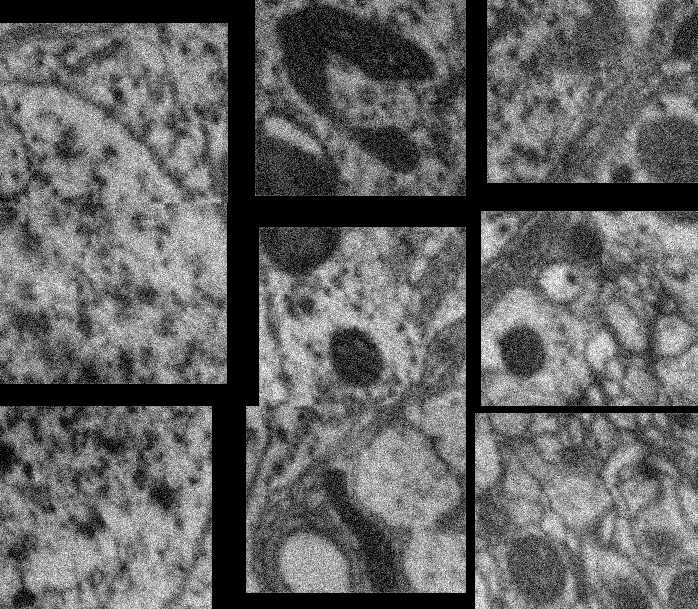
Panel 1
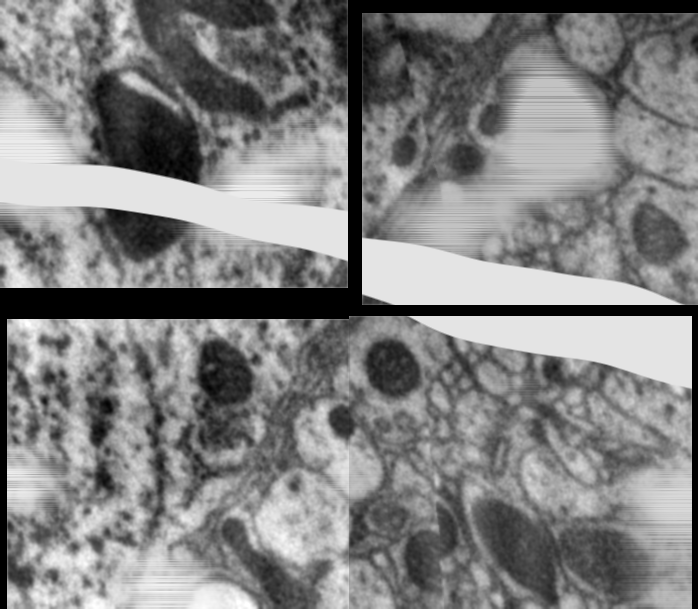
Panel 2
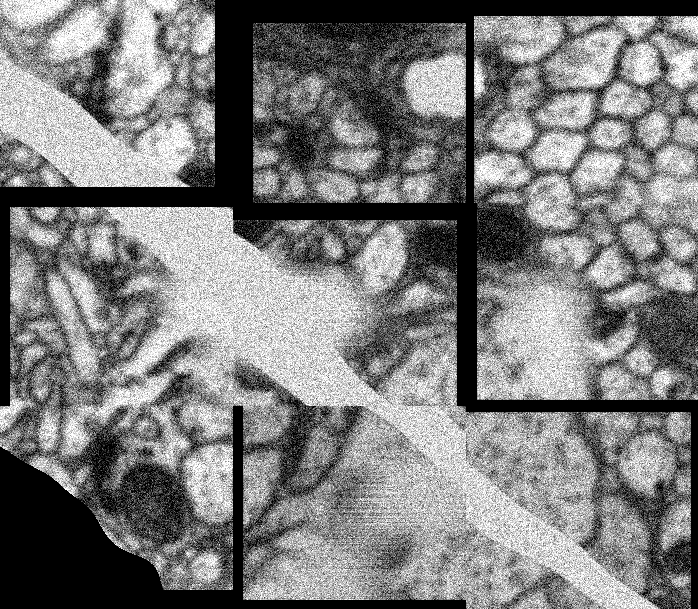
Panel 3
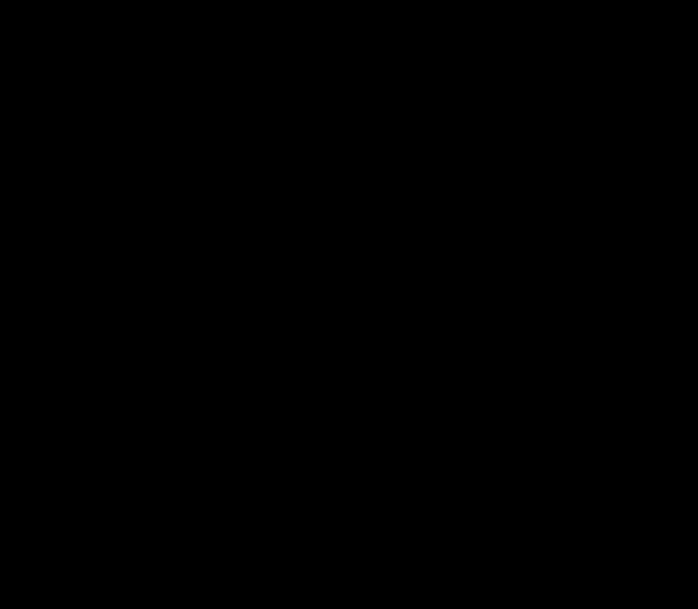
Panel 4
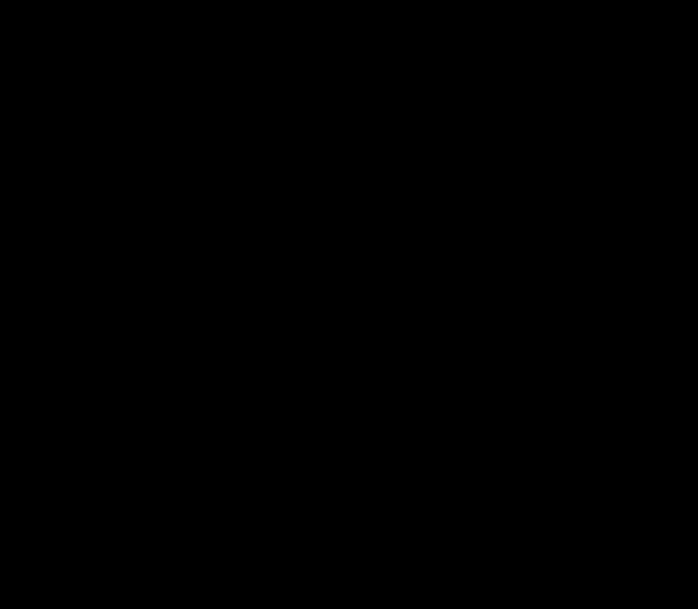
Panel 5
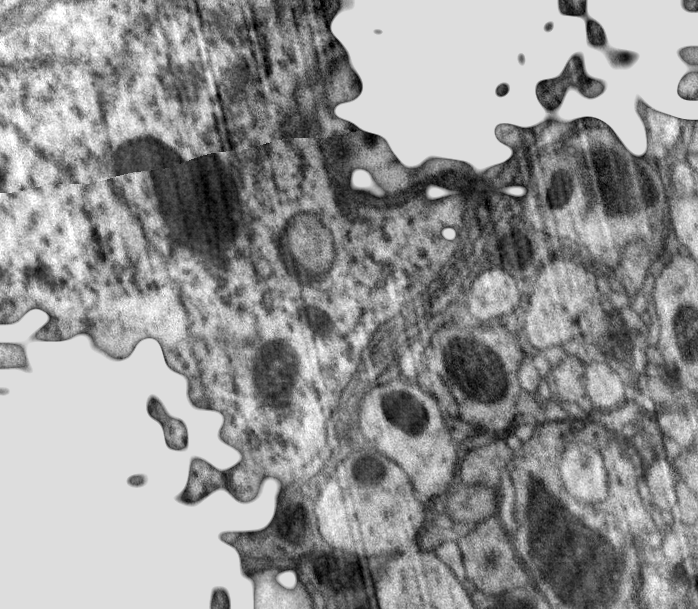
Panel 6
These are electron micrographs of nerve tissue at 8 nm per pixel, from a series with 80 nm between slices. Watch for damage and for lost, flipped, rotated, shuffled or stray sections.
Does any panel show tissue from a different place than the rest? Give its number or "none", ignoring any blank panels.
3

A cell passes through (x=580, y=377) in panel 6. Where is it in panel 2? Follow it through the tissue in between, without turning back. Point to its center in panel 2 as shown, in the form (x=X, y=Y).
(x=489, y=376)

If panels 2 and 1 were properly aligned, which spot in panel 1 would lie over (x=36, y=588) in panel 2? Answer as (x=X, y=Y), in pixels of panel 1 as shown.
(x=96, y=539)

